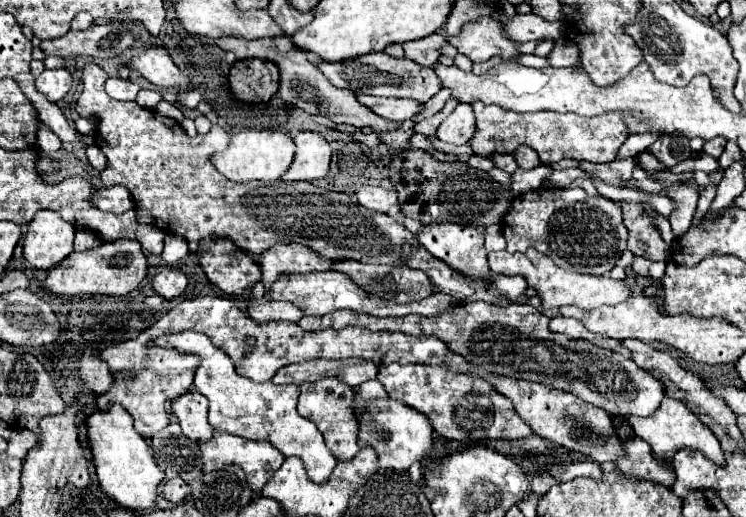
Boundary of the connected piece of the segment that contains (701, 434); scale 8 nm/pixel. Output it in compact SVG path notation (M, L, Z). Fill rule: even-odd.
M668 395L662 399L660 407L658 407L652 415L648 415L648 417L634 417L634 415L632 415L632 417L628 417L628 421L630 421L634 433L636 433L640 439L648 441L650 447L652 447L652 453L654 453L658 459L662 459L662 461L672 461L672 457L674 457L674 453L676 453L678 449L682 449L682 447L692 447L692 449L698 449L704 457L708 457L708 459L714 461L716 465L726 465L724 453L722 453L722 449L718 447L718 439L714 437L714 433L712 433L708 427L704 427L680 401L676 401L676 399L668 397Z

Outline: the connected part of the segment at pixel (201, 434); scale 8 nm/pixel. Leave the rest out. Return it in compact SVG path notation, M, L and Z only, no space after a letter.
M186 391L172 401L172 411L182 427L182 433L192 441L208 441L214 433L206 415L208 415L208 401L198 391Z

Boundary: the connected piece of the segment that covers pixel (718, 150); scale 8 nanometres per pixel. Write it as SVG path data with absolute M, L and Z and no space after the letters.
M714 137L714 139L710 139L710 141L704 143L704 153L708 153L708 155L712 155L712 157L718 159L722 155L724 147L726 147L726 139L724 137Z

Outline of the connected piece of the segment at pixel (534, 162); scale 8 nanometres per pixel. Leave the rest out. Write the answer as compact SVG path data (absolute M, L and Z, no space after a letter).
M530 147L518 149L518 151L514 153L514 157L516 157L516 161L518 161L518 165L520 165L522 169L534 169L534 167L542 165L538 153L536 153L534 149L530 149Z

